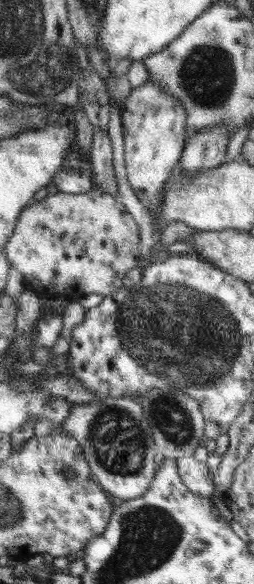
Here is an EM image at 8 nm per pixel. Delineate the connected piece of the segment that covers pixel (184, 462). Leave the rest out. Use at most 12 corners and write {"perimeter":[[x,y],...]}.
{"perimeter":[[176,459],[182,483],[193,494],[213,495],[214,477],[206,461]]}

